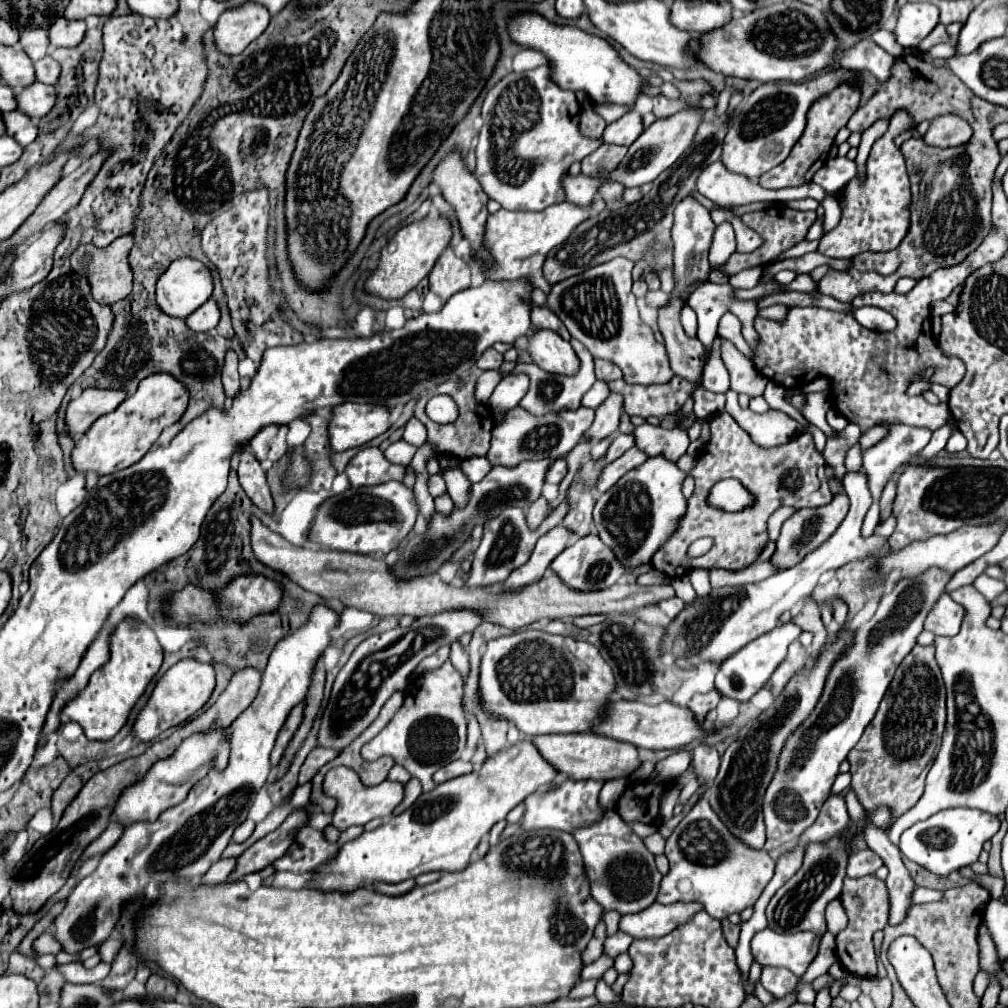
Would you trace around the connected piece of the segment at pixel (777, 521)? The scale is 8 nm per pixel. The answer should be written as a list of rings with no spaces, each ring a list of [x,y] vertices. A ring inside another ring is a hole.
[[[781,507],[781,509],[777,509],[771,517],[769,517],[769,539],[775,543],[777,541],[777,537],[779,537],[779,529],[781,529],[781,525],[783,525],[783,521],[787,519],[787,517],[791,517],[795,513],[795,509],[793,507]]]

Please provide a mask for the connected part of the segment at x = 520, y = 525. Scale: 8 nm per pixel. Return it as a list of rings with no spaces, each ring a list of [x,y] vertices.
[[[563,501],[553,513],[551,517],[547,517],[547,523],[541,523],[541,527],[537,531],[531,531],[525,523],[525,515],[519,507],[507,507],[503,513],[499,513],[499,517],[493,517],[491,521],[487,521],[487,525],[483,525],[483,537],[481,537],[481,545],[475,551],[475,559],[473,559],[473,567],[471,567],[471,575],[467,579],[467,587],[483,587],[483,585],[495,585],[495,583],[503,583],[509,573],[517,567],[521,567],[523,563],[529,561],[531,551],[537,543],[537,539],[541,535],[545,535],[549,529],[553,529],[555,525],[561,523],[563,515],[569,513],[569,503]]]

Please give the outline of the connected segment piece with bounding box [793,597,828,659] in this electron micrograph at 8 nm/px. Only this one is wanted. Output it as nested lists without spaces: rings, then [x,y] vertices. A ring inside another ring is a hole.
[[[811,597],[805,599],[805,605],[799,611],[799,615],[793,617],[793,623],[797,623],[803,631],[809,631],[809,633],[814,635],[811,645],[811,655],[812,658],[816,659],[819,653],[821,653],[821,649],[825,646],[828,635],[823,621],[821,621],[821,609],[819,609],[819,605]]]

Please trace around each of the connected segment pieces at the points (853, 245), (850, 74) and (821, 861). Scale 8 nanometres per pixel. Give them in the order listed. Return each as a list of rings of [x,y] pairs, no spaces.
[[[897,113],[887,129],[885,135],[881,135],[869,153],[867,159],[867,179],[863,185],[859,185],[857,179],[849,181],[841,195],[839,203],[843,209],[843,217],[839,225],[827,233],[819,241],[819,252],[830,258],[852,258],[863,251],[887,251],[895,249],[903,241],[903,233],[909,229],[909,203],[911,203],[911,191],[909,191],[909,177],[905,171],[905,159],[899,147],[893,143],[893,137],[903,133],[905,123],[909,123],[909,115]]]
[[[827,71],[813,79],[807,79],[805,83],[793,85],[761,85],[755,89],[749,99],[741,105],[741,113],[733,119],[733,125],[723,141],[723,155],[721,161],[731,173],[741,173],[749,179],[759,179],[769,169],[783,163],[801,137],[805,129],[805,115],[815,99],[819,99],[823,93],[829,93],[835,89],[841,81],[853,81],[857,77],[857,83],[861,83],[859,71]]]
[[[833,837],[831,841],[825,841],[823,845],[815,843],[807,847],[807,853],[803,855],[803,865],[799,867],[799,873],[791,877],[777,893],[771,897],[765,915],[769,921],[769,927],[777,933],[797,933],[797,931],[813,931],[817,935],[823,935],[827,931],[825,927],[825,907],[839,897],[845,869],[849,855],[847,845],[841,841],[843,837]]]

